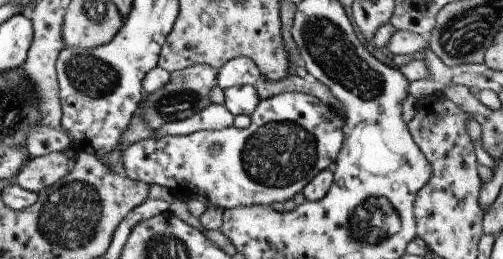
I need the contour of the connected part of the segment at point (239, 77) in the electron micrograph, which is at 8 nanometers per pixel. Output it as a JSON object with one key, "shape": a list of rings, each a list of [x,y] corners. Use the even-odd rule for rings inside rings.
{"shape":[[[234,57],[225,65],[222,65],[217,76],[217,85],[222,89],[228,89],[232,85],[255,86],[262,81],[262,75],[258,67],[248,57]]]}

